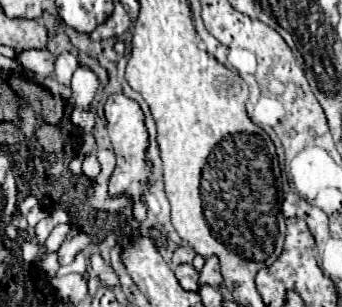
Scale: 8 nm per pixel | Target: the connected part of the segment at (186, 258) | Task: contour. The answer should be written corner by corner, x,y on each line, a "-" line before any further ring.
179,246
179,248
175,250
175,254
173,254
173,260
171,260
171,264
173,264
173,266
177,266
177,264
183,264
183,262
191,264
191,262
193,262
193,256
195,256
195,250
193,250
191,246

